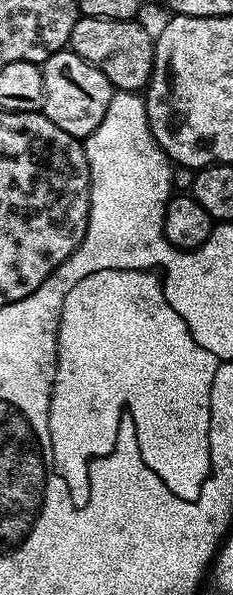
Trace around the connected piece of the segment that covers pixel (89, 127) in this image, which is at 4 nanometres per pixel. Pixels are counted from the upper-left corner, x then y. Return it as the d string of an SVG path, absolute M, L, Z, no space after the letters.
M69 50L52 54L40 67L44 78L44 102L41 111L52 122L56 122L60 130L79 138L91 136L108 110L112 95L108 78L104 78L104 74L96 70L96 66Z

